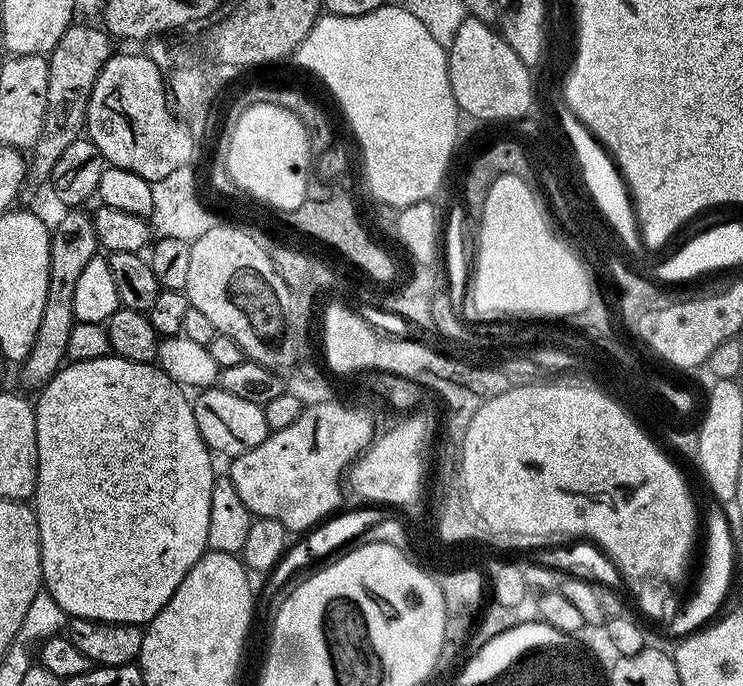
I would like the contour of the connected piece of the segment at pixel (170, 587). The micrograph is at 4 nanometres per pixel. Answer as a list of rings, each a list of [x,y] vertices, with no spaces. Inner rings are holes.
[[[109,354],[102,358],[94,358],[90,362],[68,362],[63,365],[53,375],[52,379],[43,385],[44,388],[40,392],[40,397],[34,400],[36,409],[36,495],[34,497],[34,511],[36,521],[38,522],[38,534],[40,535],[40,561],[42,562],[42,581],[43,587],[47,589],[49,594],[62,606],[62,610],[68,613],[69,617],[75,618],[81,616],[87,620],[101,620],[102,622],[110,622],[111,624],[139,624],[147,625],[150,617],[156,616],[162,606],[166,606],[166,602],[170,602],[170,598],[174,594],[174,590],[178,590],[178,586],[182,582],[182,578],[186,578],[186,574],[199,562],[201,556],[204,555],[208,548],[208,531],[210,530],[210,494],[212,493],[212,481],[214,479],[214,471],[212,472],[213,453],[210,451],[203,438],[200,437],[198,430],[198,422],[192,413],[193,401],[184,397],[185,389],[173,381],[167,374],[155,363],[139,364],[136,361],[127,360],[115,354]]]

